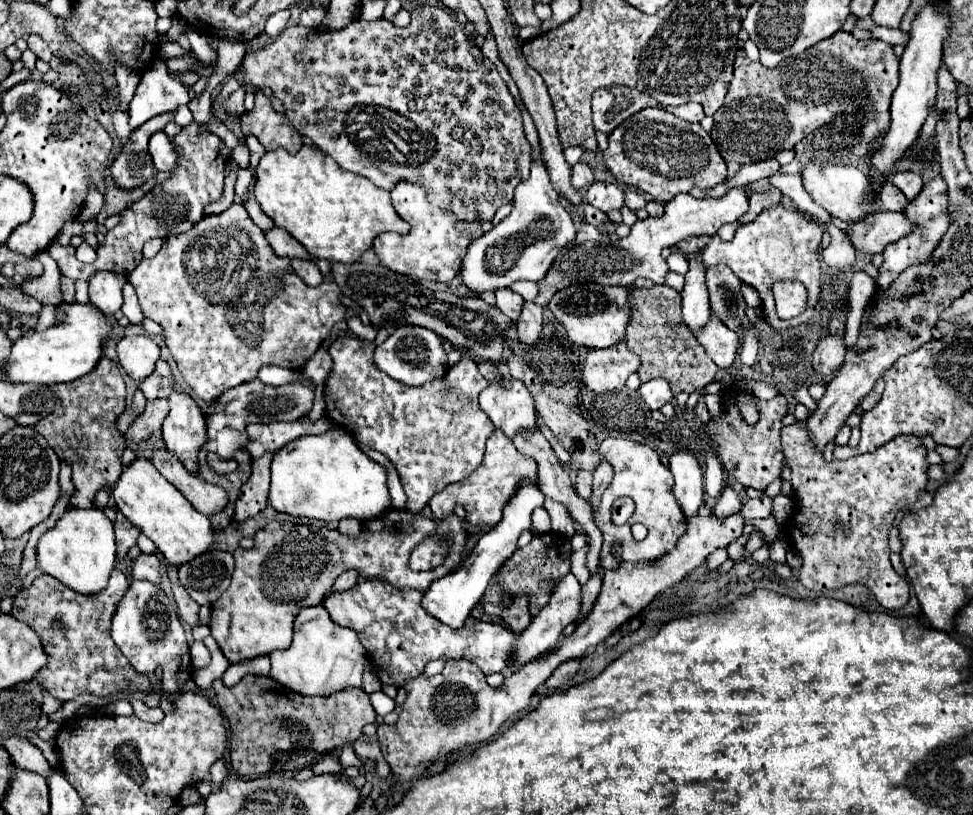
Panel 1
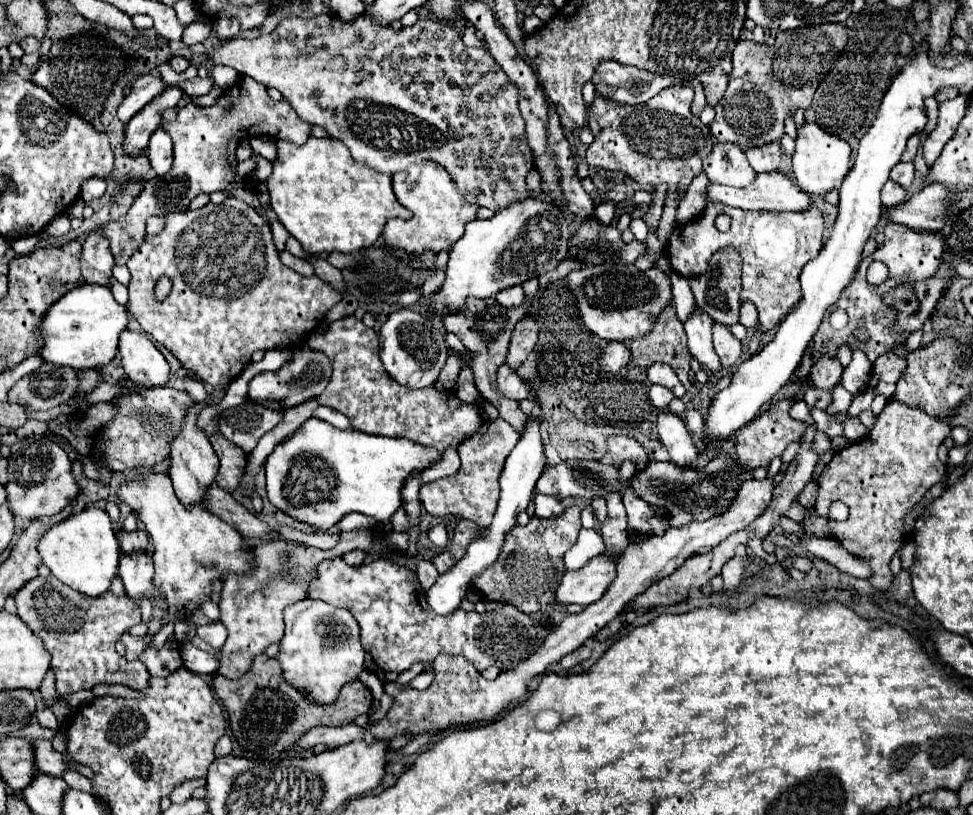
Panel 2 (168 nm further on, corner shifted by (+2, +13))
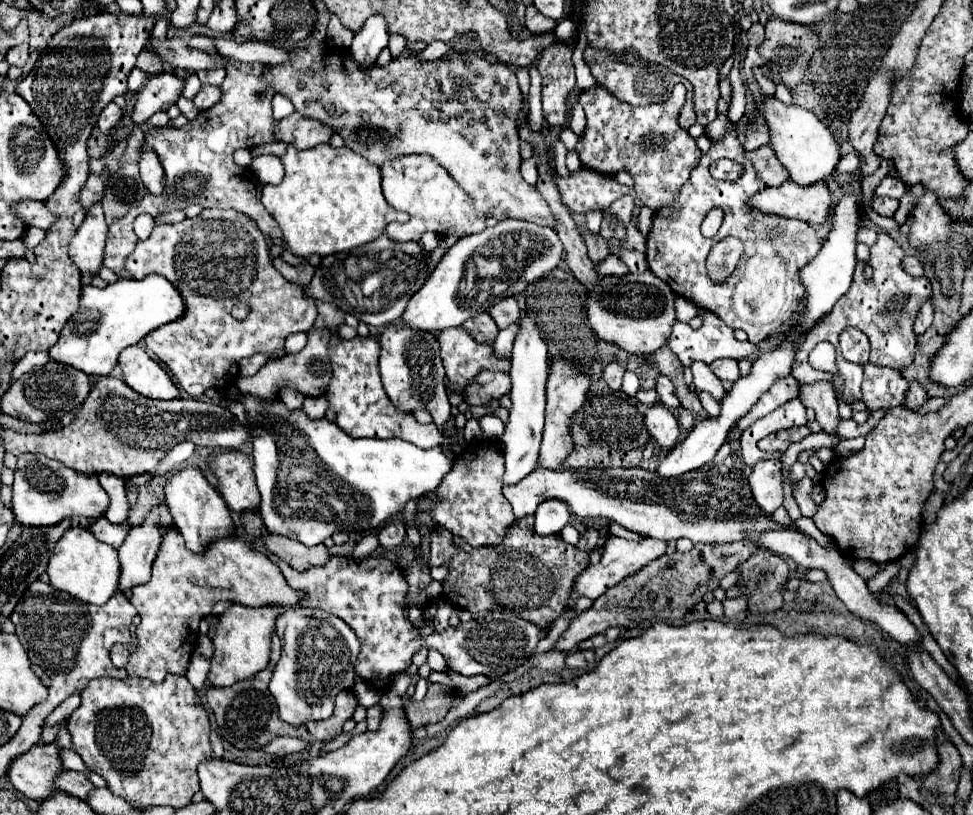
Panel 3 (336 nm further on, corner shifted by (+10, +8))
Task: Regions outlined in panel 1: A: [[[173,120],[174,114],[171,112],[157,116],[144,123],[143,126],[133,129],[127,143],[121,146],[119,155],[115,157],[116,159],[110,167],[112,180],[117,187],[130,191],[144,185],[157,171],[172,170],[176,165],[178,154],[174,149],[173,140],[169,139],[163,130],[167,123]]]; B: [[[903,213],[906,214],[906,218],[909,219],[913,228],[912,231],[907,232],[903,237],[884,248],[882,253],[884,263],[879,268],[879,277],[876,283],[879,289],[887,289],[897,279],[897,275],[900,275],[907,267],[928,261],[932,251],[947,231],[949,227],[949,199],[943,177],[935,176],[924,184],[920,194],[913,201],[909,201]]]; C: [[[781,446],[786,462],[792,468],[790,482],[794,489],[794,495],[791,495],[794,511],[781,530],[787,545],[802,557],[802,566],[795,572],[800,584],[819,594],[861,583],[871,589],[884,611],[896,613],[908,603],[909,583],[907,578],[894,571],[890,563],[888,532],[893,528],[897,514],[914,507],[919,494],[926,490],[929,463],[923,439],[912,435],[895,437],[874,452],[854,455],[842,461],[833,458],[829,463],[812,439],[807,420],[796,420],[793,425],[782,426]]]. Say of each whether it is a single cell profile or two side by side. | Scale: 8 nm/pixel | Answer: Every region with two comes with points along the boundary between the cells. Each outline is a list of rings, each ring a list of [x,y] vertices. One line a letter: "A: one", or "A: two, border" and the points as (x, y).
A: two, border (162, 131), (154, 132), (148, 140), (148, 151), (153, 166), (157, 170)
B: one
C: one

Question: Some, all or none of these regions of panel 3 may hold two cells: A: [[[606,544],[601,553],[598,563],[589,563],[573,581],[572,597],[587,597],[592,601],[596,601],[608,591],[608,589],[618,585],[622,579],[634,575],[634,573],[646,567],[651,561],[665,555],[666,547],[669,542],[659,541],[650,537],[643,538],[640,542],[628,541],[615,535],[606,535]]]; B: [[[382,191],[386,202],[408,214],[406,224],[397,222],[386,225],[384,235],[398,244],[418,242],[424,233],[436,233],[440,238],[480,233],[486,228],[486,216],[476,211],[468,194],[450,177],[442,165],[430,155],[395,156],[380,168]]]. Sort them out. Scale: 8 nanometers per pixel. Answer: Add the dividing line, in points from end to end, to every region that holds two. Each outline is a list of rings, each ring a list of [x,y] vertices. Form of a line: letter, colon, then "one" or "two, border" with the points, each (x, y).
A: one
B: one

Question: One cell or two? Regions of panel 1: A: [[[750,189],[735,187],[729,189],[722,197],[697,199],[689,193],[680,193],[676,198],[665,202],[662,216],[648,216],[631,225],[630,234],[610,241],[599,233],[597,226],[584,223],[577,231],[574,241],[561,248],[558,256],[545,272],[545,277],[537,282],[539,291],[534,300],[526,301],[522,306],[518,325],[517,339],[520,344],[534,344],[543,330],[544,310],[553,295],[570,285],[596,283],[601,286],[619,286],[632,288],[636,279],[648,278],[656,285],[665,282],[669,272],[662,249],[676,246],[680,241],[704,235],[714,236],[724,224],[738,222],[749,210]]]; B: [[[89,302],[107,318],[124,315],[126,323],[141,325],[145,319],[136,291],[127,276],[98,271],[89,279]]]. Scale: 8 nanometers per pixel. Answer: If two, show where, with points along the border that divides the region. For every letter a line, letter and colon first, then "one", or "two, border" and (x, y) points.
A: one
B: two, border (127, 282), (122, 287), (123, 300), (120, 313)

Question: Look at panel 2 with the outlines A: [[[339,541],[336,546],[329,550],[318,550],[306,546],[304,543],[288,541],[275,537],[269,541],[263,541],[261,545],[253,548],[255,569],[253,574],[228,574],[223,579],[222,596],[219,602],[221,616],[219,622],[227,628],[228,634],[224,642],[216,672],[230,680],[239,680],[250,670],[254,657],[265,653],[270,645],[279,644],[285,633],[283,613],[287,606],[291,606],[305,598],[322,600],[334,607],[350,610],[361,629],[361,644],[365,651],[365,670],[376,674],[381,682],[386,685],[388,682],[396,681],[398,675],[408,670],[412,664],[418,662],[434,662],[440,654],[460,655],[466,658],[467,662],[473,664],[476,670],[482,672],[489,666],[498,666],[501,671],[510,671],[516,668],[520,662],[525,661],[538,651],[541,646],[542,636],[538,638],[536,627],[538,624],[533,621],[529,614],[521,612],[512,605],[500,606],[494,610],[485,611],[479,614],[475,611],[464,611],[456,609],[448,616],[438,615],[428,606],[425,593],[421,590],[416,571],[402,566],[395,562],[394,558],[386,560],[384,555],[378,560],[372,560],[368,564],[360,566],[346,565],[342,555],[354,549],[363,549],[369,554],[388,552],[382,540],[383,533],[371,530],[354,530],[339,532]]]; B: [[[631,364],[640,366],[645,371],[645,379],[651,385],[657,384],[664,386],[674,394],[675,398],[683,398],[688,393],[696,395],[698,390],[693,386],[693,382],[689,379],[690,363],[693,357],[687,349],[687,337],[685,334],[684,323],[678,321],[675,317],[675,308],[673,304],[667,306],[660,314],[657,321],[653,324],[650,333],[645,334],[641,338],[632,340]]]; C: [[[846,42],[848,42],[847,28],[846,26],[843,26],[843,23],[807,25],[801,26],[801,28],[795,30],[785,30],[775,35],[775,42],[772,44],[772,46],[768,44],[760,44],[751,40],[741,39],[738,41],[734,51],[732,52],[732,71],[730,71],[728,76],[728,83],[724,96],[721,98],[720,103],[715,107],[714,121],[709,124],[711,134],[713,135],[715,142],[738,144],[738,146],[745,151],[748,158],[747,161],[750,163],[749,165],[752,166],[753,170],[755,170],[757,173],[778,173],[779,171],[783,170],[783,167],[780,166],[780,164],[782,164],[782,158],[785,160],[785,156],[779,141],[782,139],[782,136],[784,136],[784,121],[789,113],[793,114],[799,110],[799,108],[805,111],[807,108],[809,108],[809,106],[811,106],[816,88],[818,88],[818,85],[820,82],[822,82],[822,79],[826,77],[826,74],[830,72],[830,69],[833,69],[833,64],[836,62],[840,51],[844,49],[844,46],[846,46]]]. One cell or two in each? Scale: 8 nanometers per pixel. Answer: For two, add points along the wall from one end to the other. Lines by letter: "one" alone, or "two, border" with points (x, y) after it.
A: two, border (341, 557), (323, 559), (314, 567), (307, 586), (306, 592), (308, 596)
B: two, border (645, 371), (655, 361), (666, 363), (671, 367), (687, 391)
C: two, border (778, 141), (769, 141), (761, 145), (749, 146), (746, 151)

